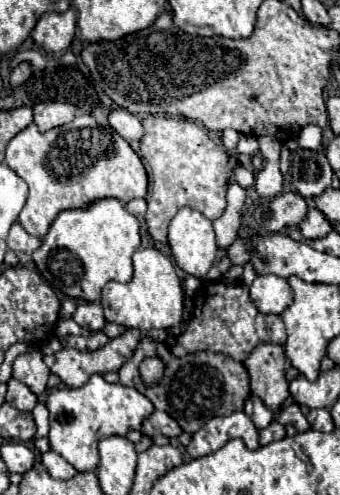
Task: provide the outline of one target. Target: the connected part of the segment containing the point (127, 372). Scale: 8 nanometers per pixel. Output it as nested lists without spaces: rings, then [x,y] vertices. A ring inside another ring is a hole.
[[[148,334],[142,336],[136,352],[120,368],[118,374],[122,386],[134,386],[154,404],[156,410],[170,414],[188,434],[194,434],[206,420],[214,416],[226,416],[234,410],[242,410],[244,400],[250,396],[248,370],[244,368],[242,362],[236,362],[220,352],[196,352],[188,354],[188,358],[176,358],[166,344],[152,340]],[[146,356],[160,356],[166,362],[166,384],[160,384],[156,388],[146,388],[142,384],[136,368]]]

